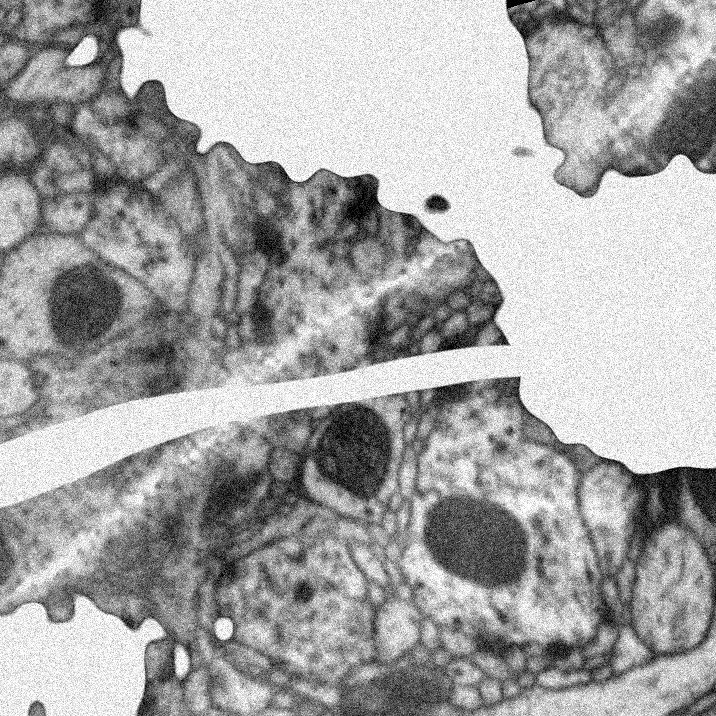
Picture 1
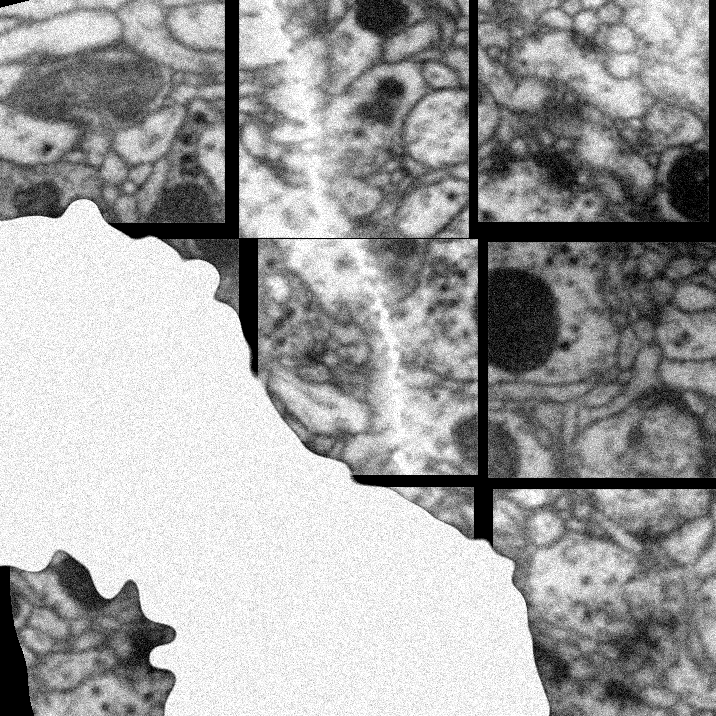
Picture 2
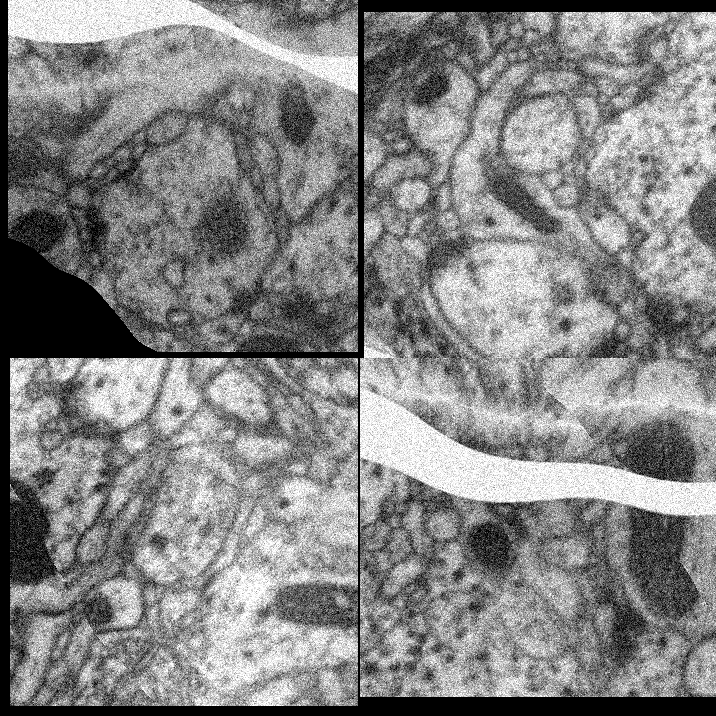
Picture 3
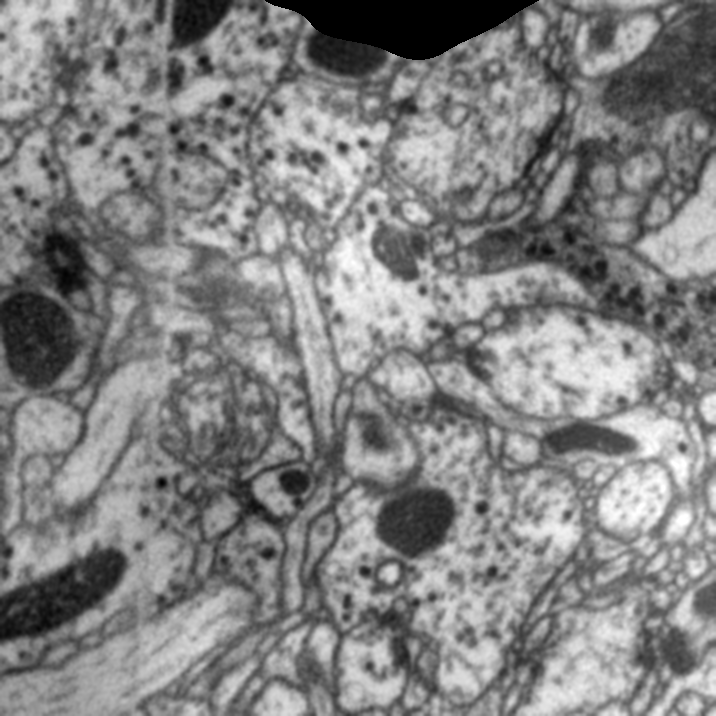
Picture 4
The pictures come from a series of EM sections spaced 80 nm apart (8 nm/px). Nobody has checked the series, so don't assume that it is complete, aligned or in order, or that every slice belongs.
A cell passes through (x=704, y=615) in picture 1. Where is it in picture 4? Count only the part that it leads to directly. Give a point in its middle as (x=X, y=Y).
(x=634, y=502)

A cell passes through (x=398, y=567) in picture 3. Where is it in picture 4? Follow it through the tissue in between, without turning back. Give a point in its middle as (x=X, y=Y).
(x=273, y=229)

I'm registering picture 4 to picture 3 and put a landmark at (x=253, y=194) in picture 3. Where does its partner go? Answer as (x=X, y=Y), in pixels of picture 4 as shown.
(x=411, y=186)

